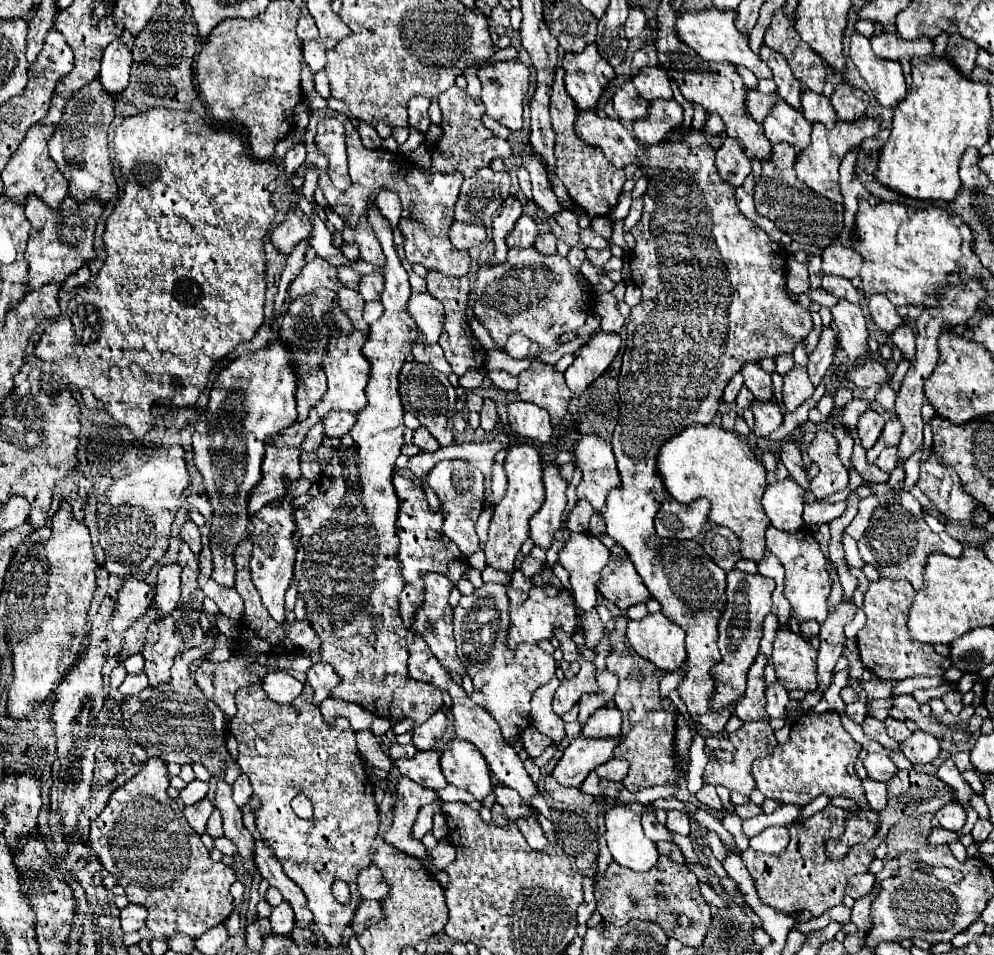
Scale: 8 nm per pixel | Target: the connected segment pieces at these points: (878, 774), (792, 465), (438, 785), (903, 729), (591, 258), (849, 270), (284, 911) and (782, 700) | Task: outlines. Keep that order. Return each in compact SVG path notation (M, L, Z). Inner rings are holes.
M869 753L863 763L865 763L865 769L867 769L869 777L875 779L875 781L887 781L889 777L893 777L897 773L895 763L887 755Z
M785 439L785 441L779 441L779 461L789 469L789 475L801 483L801 487L805 487L805 503L811 503L815 501L815 497L811 495L809 491L809 481L805 479L805 465L803 465L803 459L801 459L801 451L797 447L795 441L791 439Z
M417 751L413 759L399 759L395 761L401 775L413 779L421 787L427 789L443 789L447 785L441 767L439 767L439 753L437 751Z
M887 717L883 723L885 723L885 727L887 727L887 733L889 733L889 737L897 739L899 743L901 743L901 741L905 741L907 737L911 737L911 731L907 729L907 725L905 725L903 721L899 721L899 719L893 719L893 717Z
M607 247L607 249L601 249L601 251L597 251L597 249L585 249L585 253L587 253L587 261L589 261L593 267L601 269L601 271L603 271L605 261L611 257L609 247Z
M833 243L827 249L823 249L821 253L823 257L823 273L825 275L839 275L845 279L853 279L859 275L863 257L859 257L859 253L851 251L849 247L845 247L843 243Z
M287 901L279 903L277 907L273 907L273 913L271 913L271 929L273 933L281 933L281 935L287 935L293 931L295 927L295 913L291 909L291 905L287 905Z
M779 683L771 685L771 687L765 691L765 697L767 697L765 711L767 711L767 717L769 717L769 719L781 719L781 717L787 715L789 695L787 695L787 691L785 691Z

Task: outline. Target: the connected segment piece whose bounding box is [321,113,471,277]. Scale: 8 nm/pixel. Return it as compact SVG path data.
M339 113L339 119L347 133L347 159L349 159L349 175L353 185L347 191L337 191L335 187L321 187L329 207L339 213L341 217L347 217L351 227L357 223L357 219L365 213L365 207L369 203L369 193L377 187L385 187L395 191L401 197L403 213L401 213L401 231L405 235L405 255L409 263L421 263L427 269L437 269L451 277L461 277L469 273L469 253L459 251L449 241L449 227L453 223L453 205L459 195L459 187L463 183L461 173L429 173L419 167L407 167L403 165L403 157L397 153L389 153L383 149L367 149L363 147L359 133L353 129L349 119Z

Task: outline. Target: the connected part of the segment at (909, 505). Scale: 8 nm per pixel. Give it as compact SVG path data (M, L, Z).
M901 490L898 494L899 504L907 509L916 519L923 519L919 501L910 493Z

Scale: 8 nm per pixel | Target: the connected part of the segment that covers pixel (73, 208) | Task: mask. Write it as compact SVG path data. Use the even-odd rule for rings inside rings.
M67 195L59 213L55 213L53 209L47 209L47 205L43 205L43 201L39 201L37 197L29 197L25 205L25 215L31 223L31 235L25 249L25 259L29 263L29 275L23 283L25 293L37 291L51 281L63 283L83 263L95 257L93 233L101 213L103 205L99 205L99 201L83 201L83 205L79 205L77 201L71 201L71 197Z

